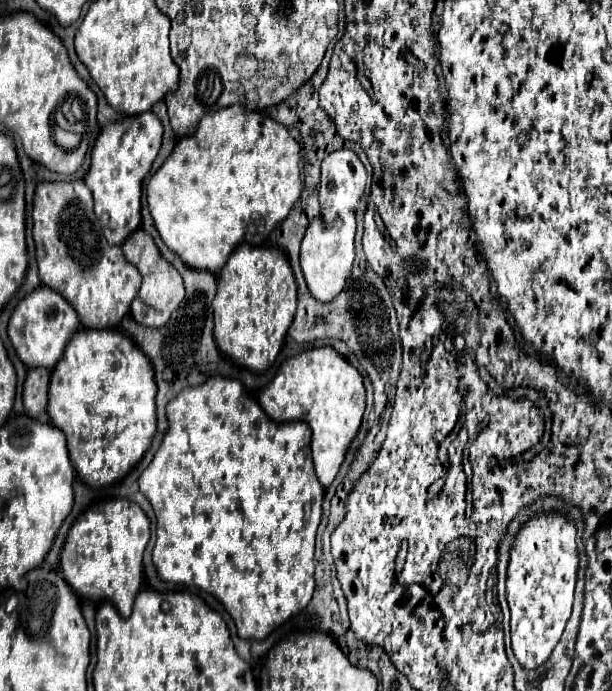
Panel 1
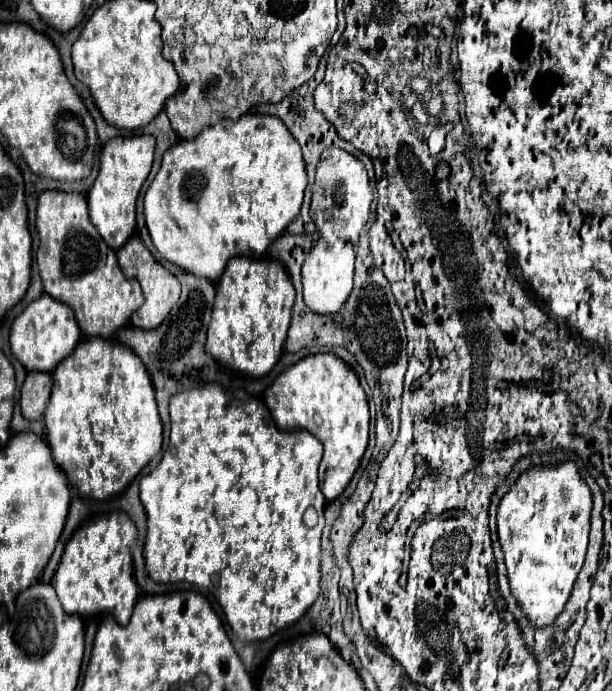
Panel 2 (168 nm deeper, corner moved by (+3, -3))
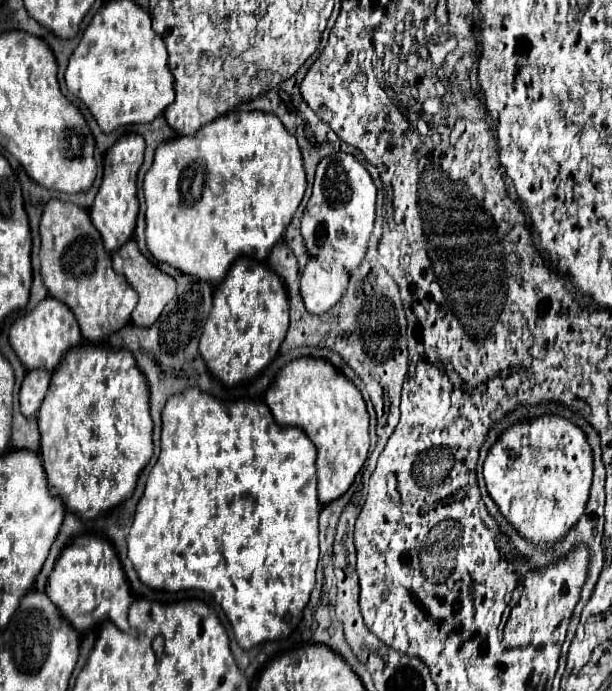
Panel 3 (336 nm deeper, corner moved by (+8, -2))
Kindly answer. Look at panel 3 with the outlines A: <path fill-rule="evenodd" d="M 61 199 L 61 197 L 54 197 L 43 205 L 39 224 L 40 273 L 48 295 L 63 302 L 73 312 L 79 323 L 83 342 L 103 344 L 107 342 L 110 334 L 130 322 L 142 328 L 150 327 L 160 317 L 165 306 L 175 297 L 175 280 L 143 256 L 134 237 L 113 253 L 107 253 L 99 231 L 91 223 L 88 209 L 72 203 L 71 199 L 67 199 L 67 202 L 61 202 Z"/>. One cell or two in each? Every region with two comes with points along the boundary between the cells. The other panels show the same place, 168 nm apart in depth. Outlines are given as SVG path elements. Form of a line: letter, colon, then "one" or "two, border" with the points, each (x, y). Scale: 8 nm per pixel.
A: two, border (110, 253), (112, 267), (137, 294), (136, 303), (130, 313), (129, 319), (131, 321)

